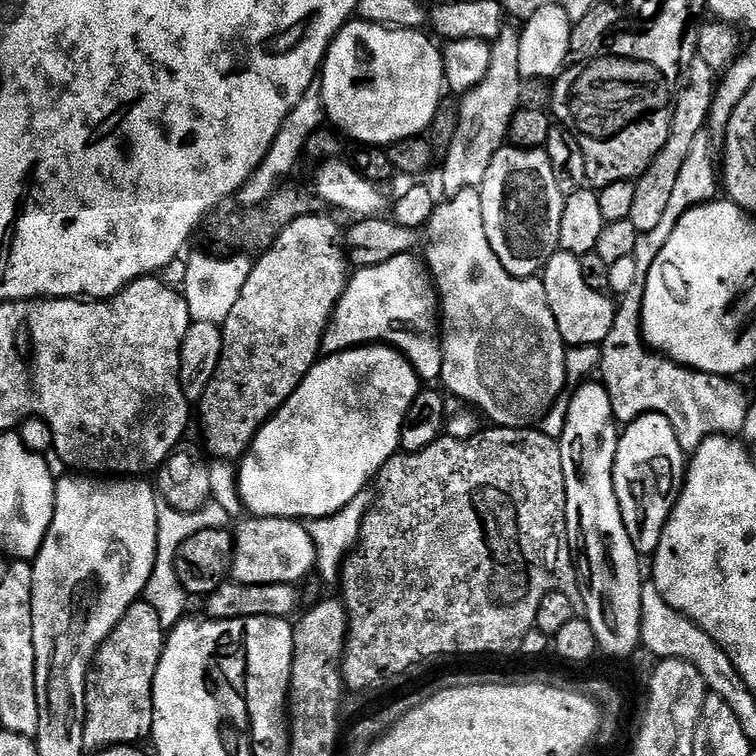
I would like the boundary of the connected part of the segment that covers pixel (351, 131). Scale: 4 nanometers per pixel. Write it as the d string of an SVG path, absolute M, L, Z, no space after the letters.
M359 18L344 25L324 55L322 75L318 80L320 99L324 102L323 115L337 133L345 132L360 146L391 146L419 137L431 129L440 101L445 99L446 85L441 49L431 35L424 34L414 28L383 28Z

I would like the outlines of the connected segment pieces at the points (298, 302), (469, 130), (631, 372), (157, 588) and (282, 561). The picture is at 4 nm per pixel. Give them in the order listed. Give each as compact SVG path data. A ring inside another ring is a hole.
M309 214L303 216L294 222L283 225L283 227L279 229L278 235L271 241L271 243L273 242L272 249L270 249L268 253L265 251L263 255L259 257L261 260L259 261L259 259L257 259L255 263L253 263L252 273L246 281L245 289L242 290L241 297L238 298L238 302L234 303L233 310L231 310L229 317L226 318L222 325L224 334L222 358L218 362L218 370L214 374L210 386L206 386L204 397L198 402L198 408L200 408L200 424L204 427L204 440L208 443L209 448L207 448L207 451L209 453L212 451L214 454L212 456L215 457L216 460L229 462L239 461L244 453L251 448L254 438L260 433L261 426L276 415L276 411L292 397L294 390L298 390L298 386L304 381L309 370L316 365L317 360L321 359L324 335L328 329L328 323L350 279L350 263L346 255L345 233L342 231L342 228L340 230L339 226L336 225L330 217L316 215L317 214Z
M505 26L497 40L491 41L490 70L486 78L474 89L470 90L459 101L460 121L458 134L454 134L454 142L446 150L448 156L444 160L444 192L451 198L467 188L479 189L486 178L486 170L490 170L490 162L494 162L494 154L505 147L509 139L512 119L521 107L522 77L520 75L518 54L520 50L519 31L512 26Z
M627 292L619 301L614 326L602 345L602 383L612 399L612 409L621 425L632 424L648 412L662 414L674 426L686 450L695 449L707 436L732 436L744 431L750 407L748 396L735 379L694 372L649 350L642 335L641 293Z
M213 500L208 501L200 510L196 512L180 512L172 507L162 504L158 506L158 550L156 551L155 568L151 572L151 578L144 587L144 600L158 613L158 618L162 621L165 630L171 630L180 623L185 617L186 601L188 595L177 575L177 556L179 550L191 536L202 530L225 528L227 529L232 522L228 512L220 504Z
M252 516L235 525L234 537L230 576L237 584L299 585L303 576L312 576L317 571L315 544L301 521Z

